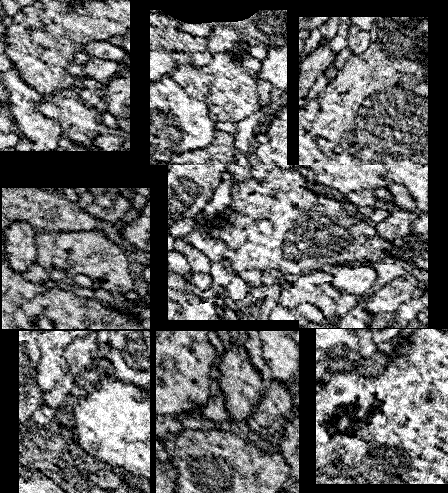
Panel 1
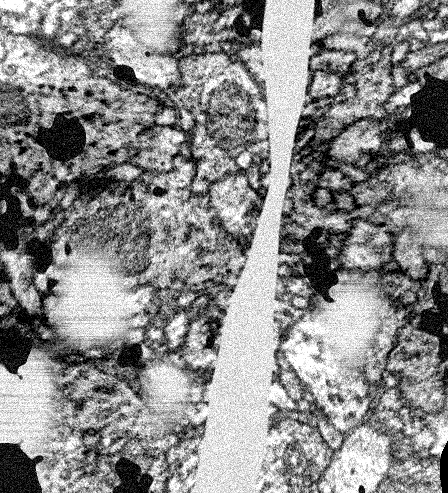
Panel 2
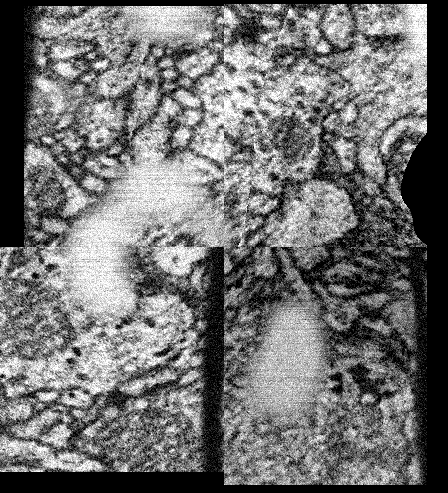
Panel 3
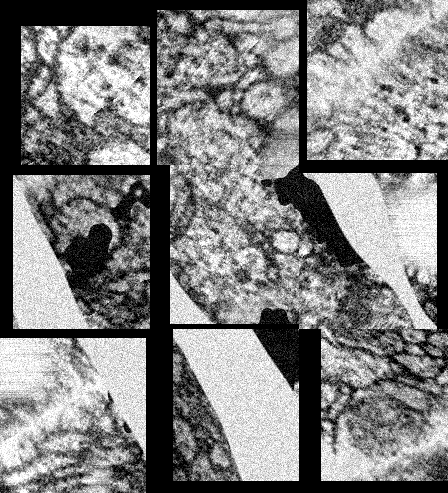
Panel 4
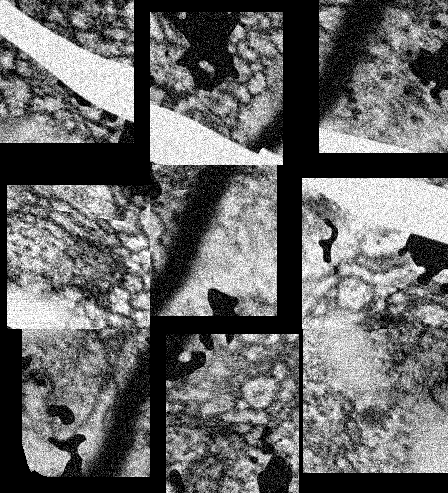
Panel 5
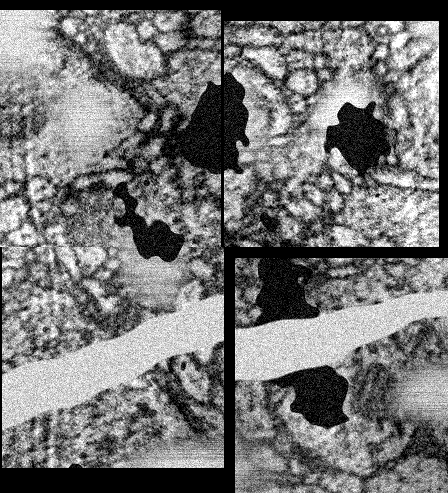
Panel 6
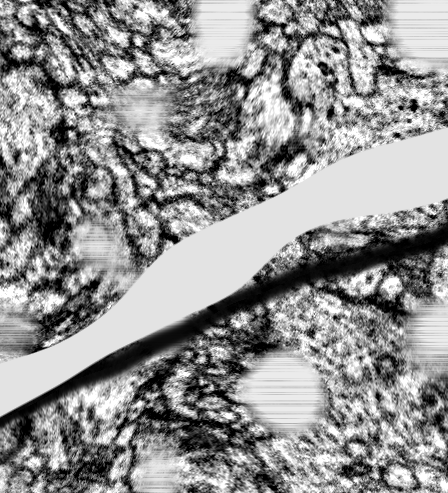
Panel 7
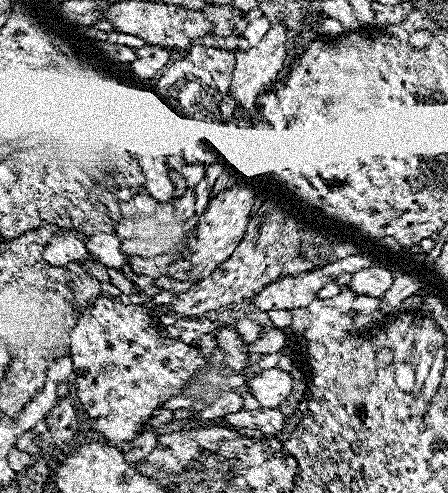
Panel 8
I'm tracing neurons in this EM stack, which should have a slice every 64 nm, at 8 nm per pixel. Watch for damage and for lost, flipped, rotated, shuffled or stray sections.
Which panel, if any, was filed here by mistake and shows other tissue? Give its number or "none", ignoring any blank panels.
none

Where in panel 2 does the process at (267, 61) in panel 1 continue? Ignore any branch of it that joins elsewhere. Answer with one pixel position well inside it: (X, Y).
(158, 71)

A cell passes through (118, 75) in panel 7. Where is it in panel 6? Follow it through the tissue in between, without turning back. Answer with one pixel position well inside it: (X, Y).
(303, 82)

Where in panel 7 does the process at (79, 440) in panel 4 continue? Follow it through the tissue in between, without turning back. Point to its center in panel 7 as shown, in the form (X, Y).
(74, 283)

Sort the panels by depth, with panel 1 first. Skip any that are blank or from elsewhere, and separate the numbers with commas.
1, 3, 6, 2, 8, 5, 4, 7

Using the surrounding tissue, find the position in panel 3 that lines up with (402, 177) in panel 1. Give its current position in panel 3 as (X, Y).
(26, 379)

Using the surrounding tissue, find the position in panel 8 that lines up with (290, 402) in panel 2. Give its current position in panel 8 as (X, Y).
(204, 410)

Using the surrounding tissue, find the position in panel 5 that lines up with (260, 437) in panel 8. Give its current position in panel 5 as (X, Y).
(244, 430)

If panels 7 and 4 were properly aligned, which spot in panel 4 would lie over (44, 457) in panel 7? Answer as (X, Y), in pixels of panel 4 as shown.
(39, 120)

